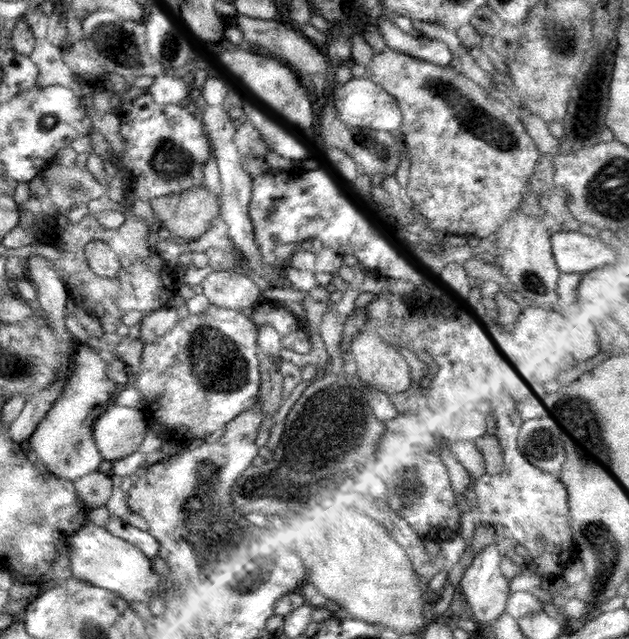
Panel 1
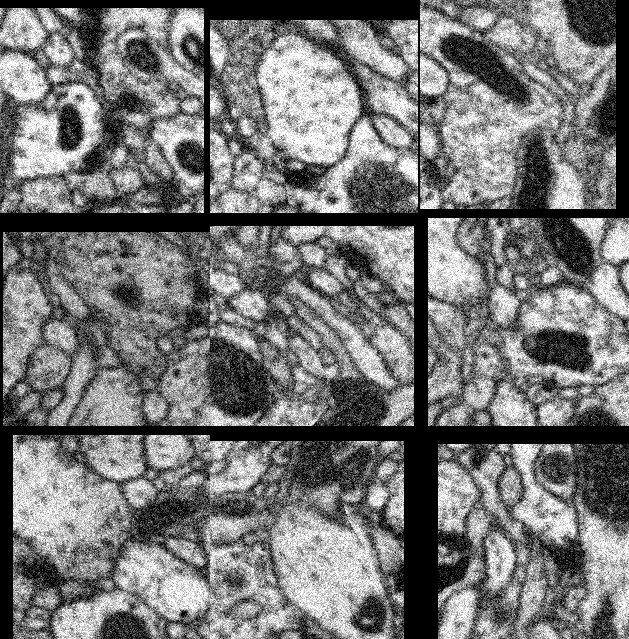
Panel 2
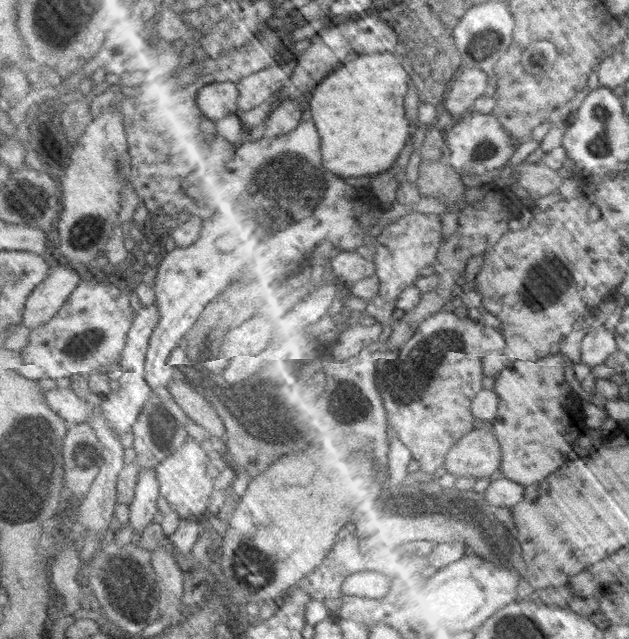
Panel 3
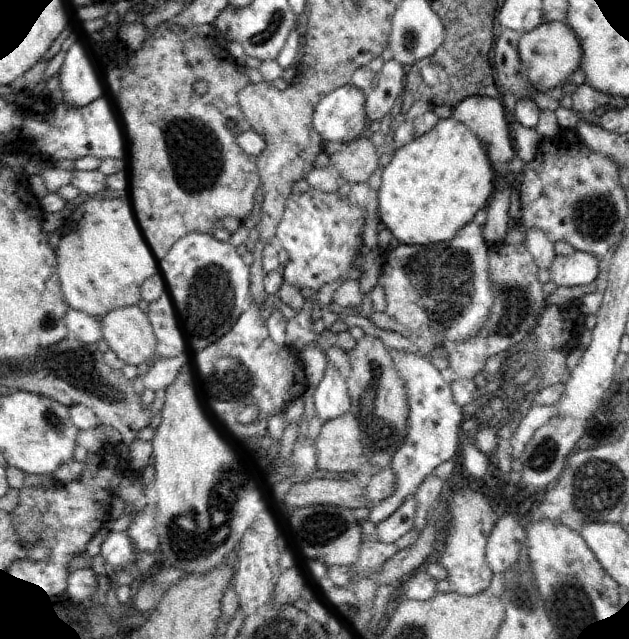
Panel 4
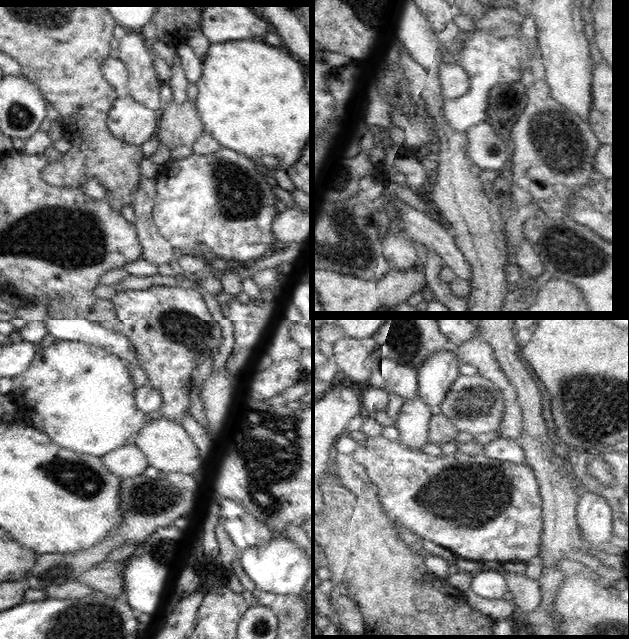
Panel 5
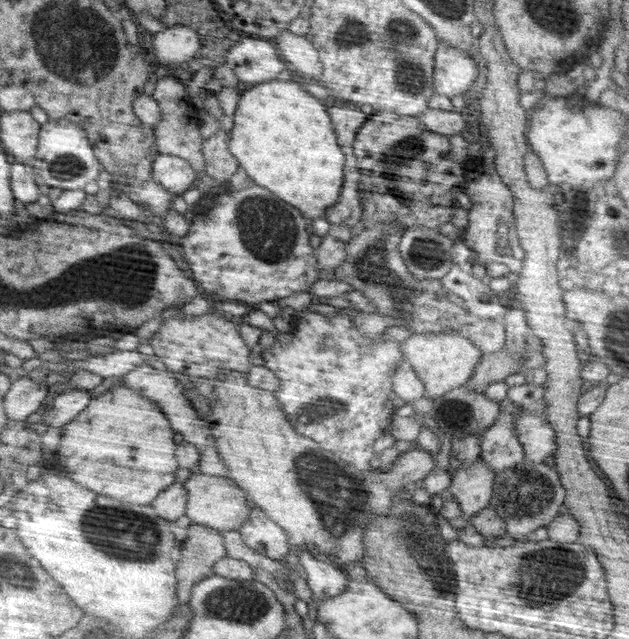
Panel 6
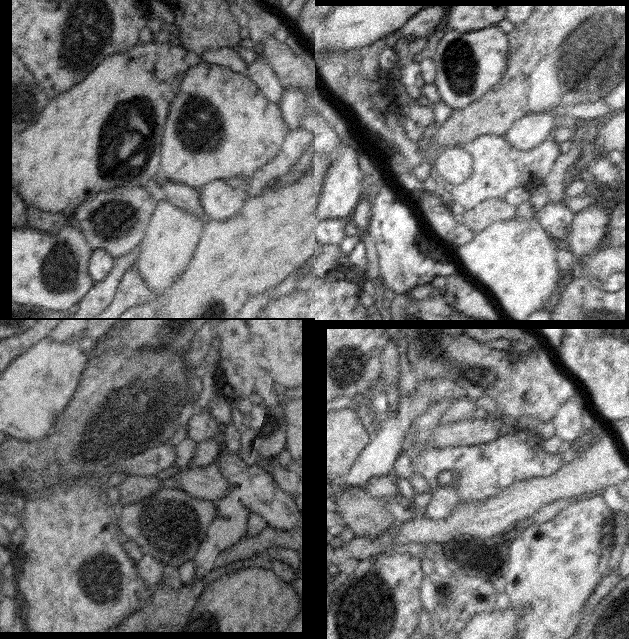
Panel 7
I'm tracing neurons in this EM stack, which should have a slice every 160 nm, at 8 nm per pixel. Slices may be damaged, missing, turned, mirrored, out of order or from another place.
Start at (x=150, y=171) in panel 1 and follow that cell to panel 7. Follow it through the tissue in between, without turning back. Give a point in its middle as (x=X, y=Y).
(x=453, y=163)

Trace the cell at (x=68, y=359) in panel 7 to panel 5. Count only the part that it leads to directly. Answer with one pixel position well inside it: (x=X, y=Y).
(x=279, y=567)

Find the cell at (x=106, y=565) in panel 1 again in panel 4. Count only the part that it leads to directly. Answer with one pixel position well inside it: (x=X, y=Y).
(x=31, y=431)

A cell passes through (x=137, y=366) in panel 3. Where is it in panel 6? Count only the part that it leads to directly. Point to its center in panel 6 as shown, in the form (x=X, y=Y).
(x=536, y=438)

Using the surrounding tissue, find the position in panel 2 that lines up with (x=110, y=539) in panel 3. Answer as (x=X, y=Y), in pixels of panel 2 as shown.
(x=528, y=554)

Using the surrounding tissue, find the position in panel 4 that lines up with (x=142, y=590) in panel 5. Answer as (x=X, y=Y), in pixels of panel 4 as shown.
(x=12, y=436)

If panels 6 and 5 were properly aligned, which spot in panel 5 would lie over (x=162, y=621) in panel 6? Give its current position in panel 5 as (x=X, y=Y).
(x=122, y=569)

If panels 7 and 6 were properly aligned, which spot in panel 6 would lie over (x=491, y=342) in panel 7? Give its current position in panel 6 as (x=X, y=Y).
(x=369, y=200)

